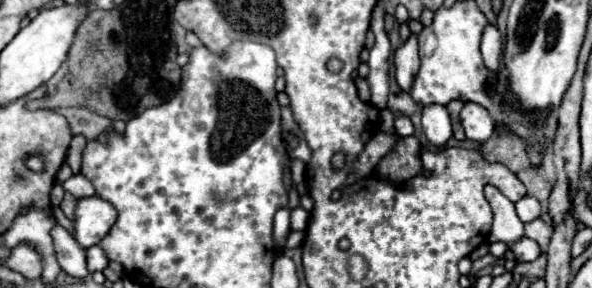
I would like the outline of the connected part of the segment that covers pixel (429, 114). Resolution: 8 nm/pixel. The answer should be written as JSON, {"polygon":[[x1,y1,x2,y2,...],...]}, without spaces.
{"polygon":[[443,105,423,107,423,135,433,147,445,147,451,139,451,119]]}

